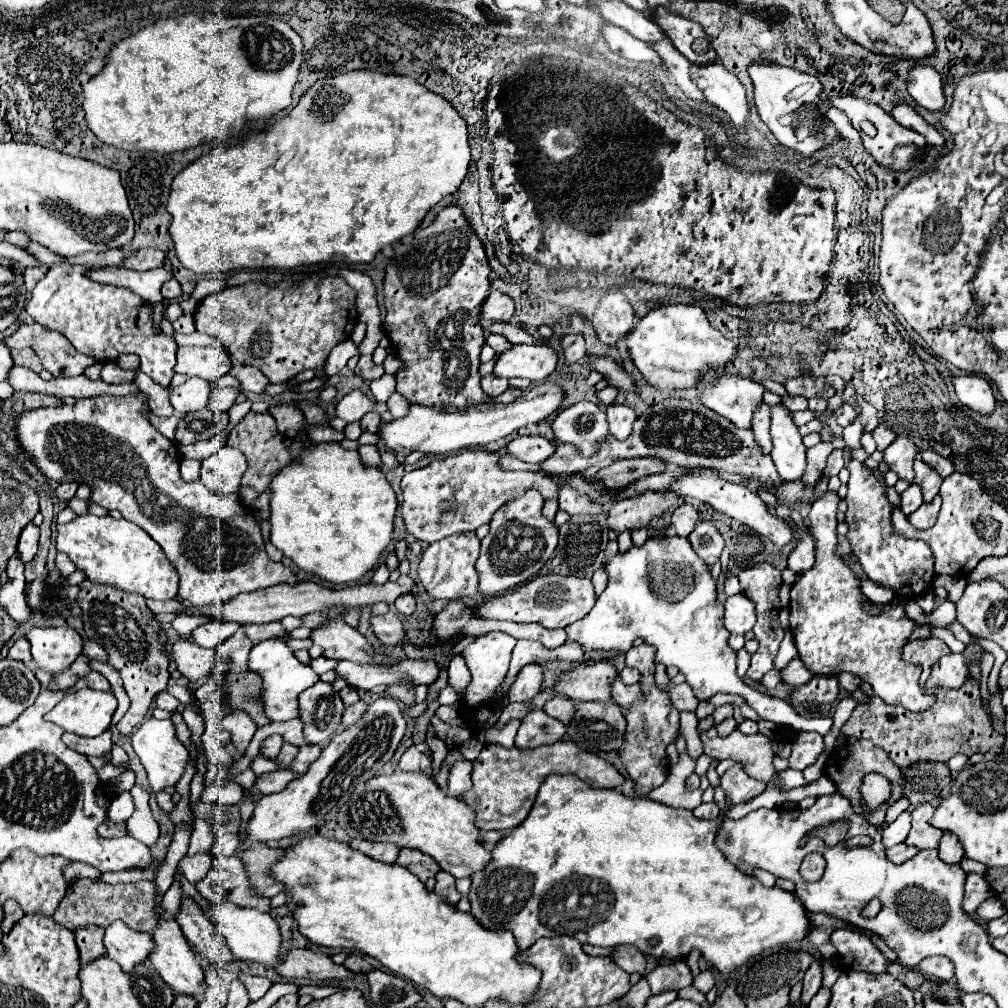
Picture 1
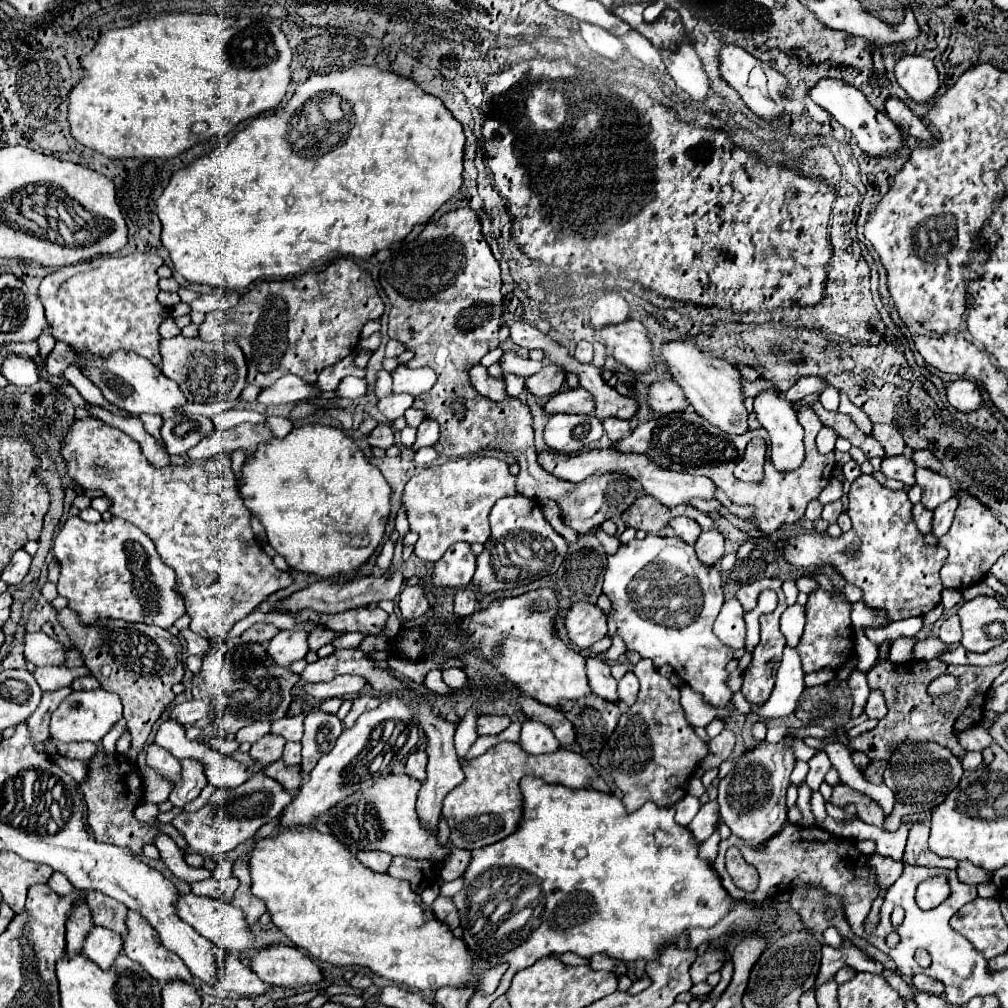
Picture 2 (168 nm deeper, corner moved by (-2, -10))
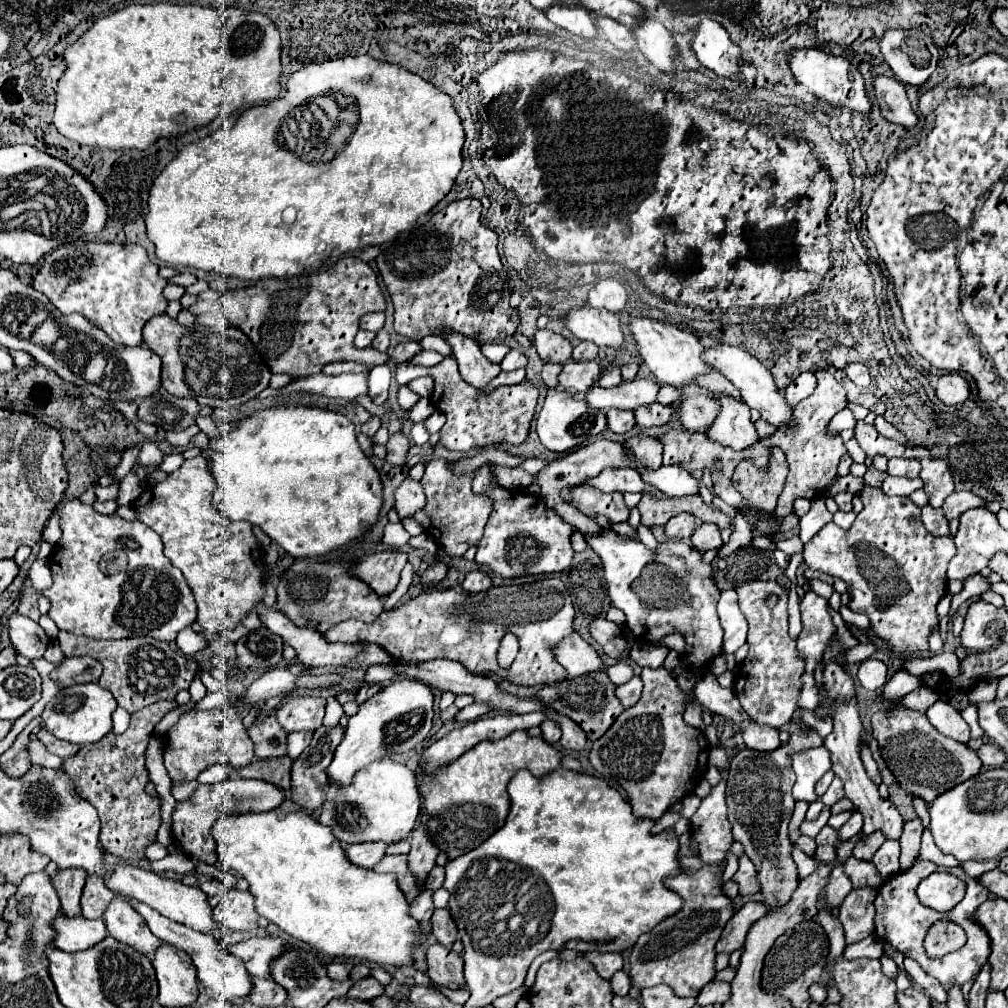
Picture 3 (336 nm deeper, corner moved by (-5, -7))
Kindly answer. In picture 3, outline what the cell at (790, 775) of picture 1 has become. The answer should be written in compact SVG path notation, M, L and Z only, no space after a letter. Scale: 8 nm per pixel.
M884 841L884 845L874 853L872 863L876 865L878 873L884 879L888 879L900 871L898 857L900 857L900 843L898 841Z

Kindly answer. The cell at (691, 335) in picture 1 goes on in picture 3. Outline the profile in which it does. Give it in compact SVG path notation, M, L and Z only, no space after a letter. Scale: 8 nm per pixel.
M590 305L574 307L564 317L562 323L582 341L592 341L598 347L618 349L624 341L620 321L616 313L594 309Z

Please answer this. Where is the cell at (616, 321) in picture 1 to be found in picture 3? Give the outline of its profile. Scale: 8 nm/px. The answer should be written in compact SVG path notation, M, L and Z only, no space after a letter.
M610 277L610 279L602 279L598 281L590 293L588 293L588 303L592 307L602 307L602 309L608 309L612 313L618 313L624 309L626 305L626 289L624 285Z

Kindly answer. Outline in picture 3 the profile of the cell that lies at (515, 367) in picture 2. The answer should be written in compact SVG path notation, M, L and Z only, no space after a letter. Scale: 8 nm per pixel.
M544 363L544 369L542 369L542 381L544 381L544 383L546 383L548 387L556 387L560 371L562 371L562 365L554 365L554 363Z

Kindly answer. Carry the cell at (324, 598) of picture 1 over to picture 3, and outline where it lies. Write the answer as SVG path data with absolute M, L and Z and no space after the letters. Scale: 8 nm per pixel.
M382 551L366 557L354 573L366 581L378 595L388 595L394 591L400 579L400 571L406 565L406 553Z

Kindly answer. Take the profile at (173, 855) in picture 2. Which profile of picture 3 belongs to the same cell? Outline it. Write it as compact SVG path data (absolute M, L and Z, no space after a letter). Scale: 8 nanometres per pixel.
M152 843L152 845L146 845L144 849L144 859L146 861L156 861L156 859L162 859L168 855L168 849L160 843Z

